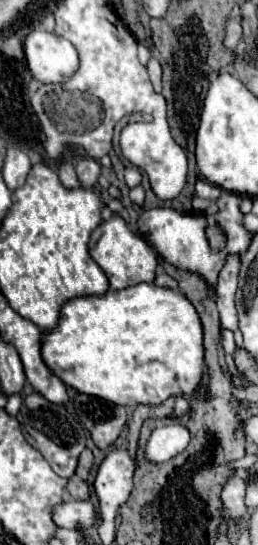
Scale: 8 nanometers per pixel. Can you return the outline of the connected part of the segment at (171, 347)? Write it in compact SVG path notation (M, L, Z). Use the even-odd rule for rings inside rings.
M138 283L120 291L108 289L104 295L74 297L62 305L58 325L46 331L40 345L46 367L58 375L64 385L80 393L100 397L116 405L156 405L170 395L192 397L204 369L202 325L194 305L178 291Z

